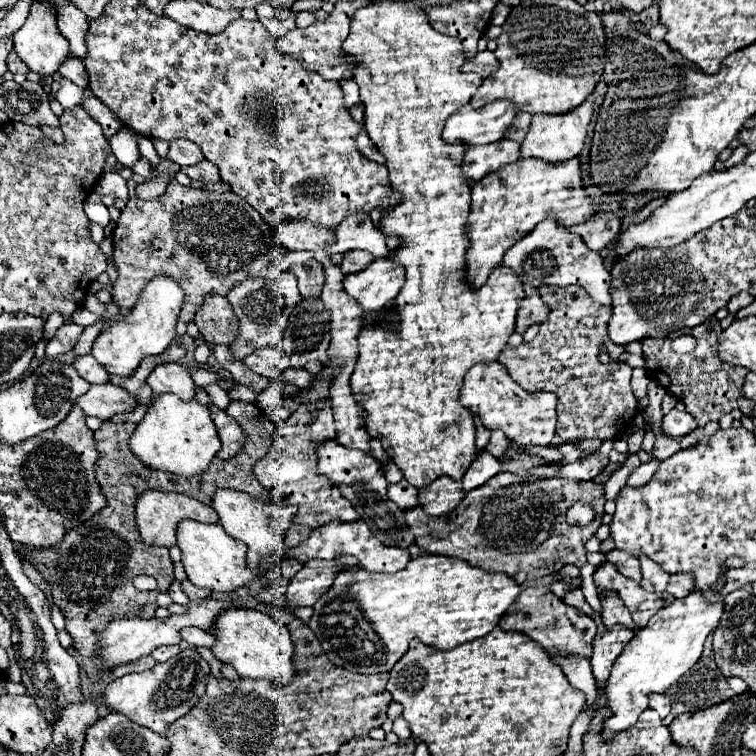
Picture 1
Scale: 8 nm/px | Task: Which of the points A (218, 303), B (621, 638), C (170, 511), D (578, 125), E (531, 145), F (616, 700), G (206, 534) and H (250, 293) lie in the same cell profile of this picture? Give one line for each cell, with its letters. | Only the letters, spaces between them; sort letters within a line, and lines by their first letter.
A
B
C
D E
F
G
H

